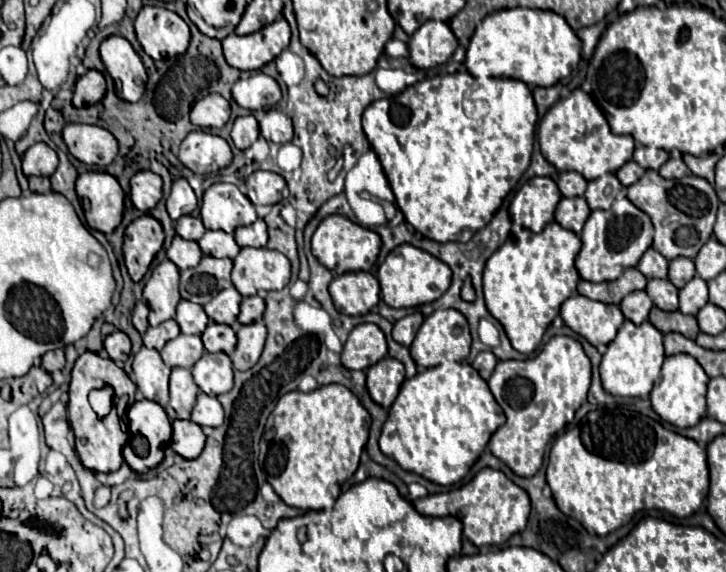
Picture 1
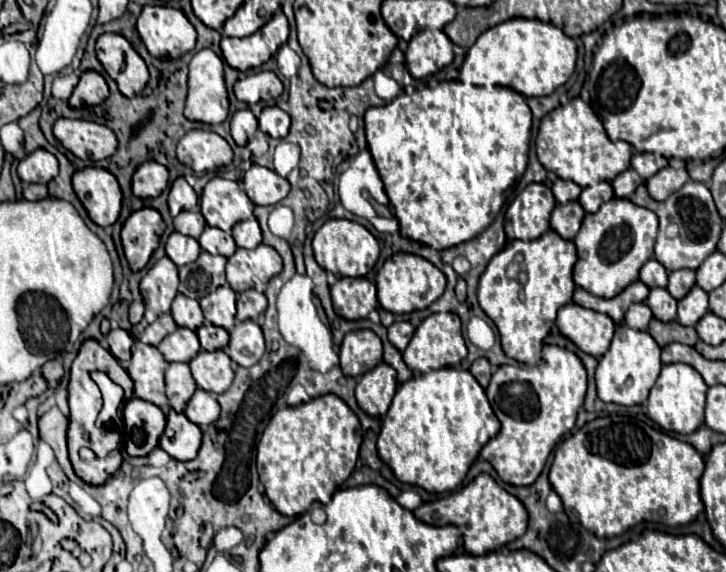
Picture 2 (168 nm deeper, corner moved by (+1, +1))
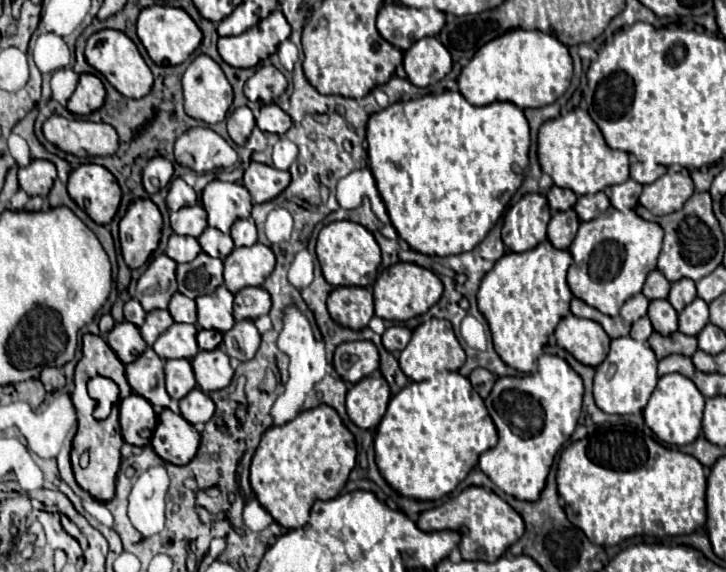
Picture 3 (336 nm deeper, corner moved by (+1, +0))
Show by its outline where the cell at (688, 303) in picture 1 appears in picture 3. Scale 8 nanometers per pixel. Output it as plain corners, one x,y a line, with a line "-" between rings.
695,298
679,312
679,330
683,334
697,336
707,322
709,322
709,308
707,302
701,298

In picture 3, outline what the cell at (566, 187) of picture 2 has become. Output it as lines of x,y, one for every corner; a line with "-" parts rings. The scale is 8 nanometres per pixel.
553,186
549,190
549,194
547,194
547,200
549,200
549,208
551,210
567,210
567,208
573,208
575,206
577,194
573,190

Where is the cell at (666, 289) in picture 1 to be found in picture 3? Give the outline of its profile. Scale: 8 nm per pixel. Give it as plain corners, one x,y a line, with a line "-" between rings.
651,300
649,302
649,320
653,330
659,334
671,334
677,330
677,312
669,300

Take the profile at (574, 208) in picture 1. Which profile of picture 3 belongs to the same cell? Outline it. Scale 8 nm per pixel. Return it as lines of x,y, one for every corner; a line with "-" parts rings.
575,210
565,212
553,212
549,228
547,228
547,240
561,250
567,250
577,234
579,228
579,216

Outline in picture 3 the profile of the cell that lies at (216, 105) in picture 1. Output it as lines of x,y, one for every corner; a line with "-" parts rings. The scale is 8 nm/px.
199,54
183,74
185,112
207,124
225,120
233,102
233,90
221,66
207,54

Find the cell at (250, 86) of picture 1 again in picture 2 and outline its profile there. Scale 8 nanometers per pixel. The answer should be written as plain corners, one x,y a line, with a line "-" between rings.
259,71
253,75
247,75
245,79
239,79
235,83
235,95
239,101
245,101
249,105
261,103
261,105
275,105
275,99
283,93
283,83
273,71

